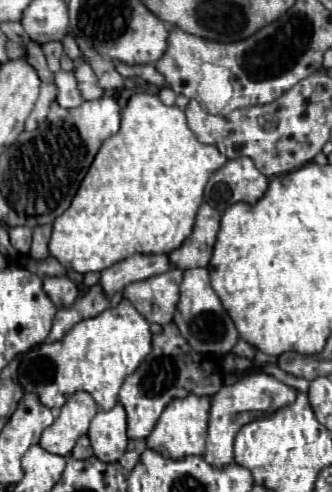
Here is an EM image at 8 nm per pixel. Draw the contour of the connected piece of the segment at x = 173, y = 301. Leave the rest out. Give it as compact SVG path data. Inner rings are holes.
M173 268L167 274L151 276L143 282L133 282L125 286L123 296L147 318L147 322L157 322L161 326L173 320L179 302L179 284L183 272Z

